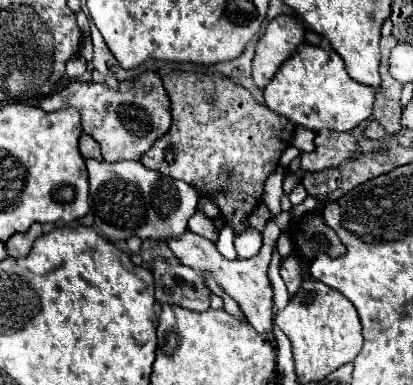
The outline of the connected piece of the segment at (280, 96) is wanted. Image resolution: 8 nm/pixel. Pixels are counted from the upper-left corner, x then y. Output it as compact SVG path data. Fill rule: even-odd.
M302 43L264 87L264 101L270 111L316 133L322 129L350 131L370 119L374 95L374 89L354 81L346 73L340 55L308 43Z

